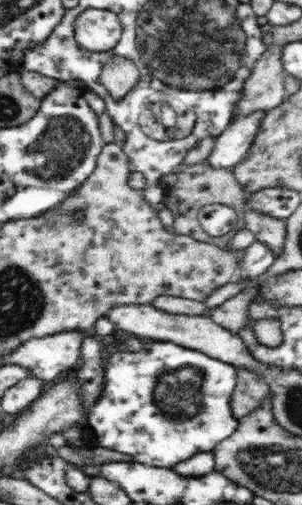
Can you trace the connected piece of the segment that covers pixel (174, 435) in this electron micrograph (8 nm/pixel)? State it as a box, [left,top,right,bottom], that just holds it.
[87,340,239,468]

